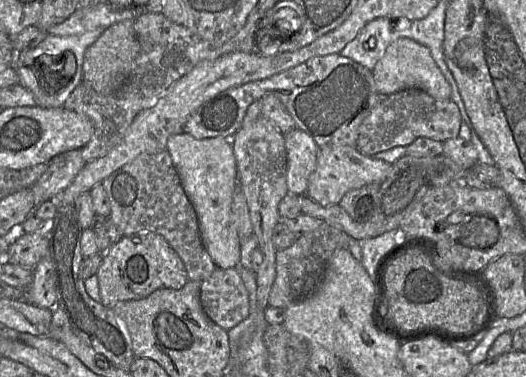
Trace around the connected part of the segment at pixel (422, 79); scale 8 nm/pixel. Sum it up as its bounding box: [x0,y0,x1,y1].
[372,38,451,100]

